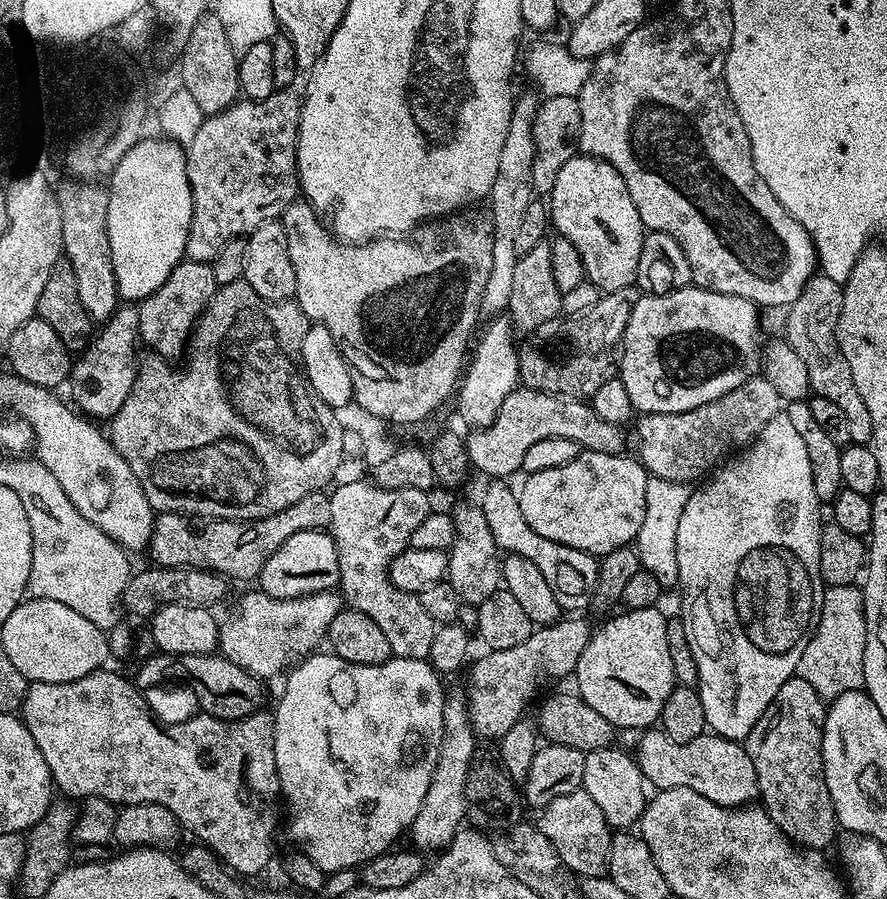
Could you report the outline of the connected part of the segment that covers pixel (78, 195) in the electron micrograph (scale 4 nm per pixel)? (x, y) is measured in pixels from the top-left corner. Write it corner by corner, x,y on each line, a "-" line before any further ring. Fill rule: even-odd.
76,182
65,196
59,197
62,214
62,256
70,262
74,278
78,281
78,298
82,300
82,310
94,322
107,322
115,314
121,303
118,282
114,278
114,266
110,254
110,234
108,233
108,190
96,182

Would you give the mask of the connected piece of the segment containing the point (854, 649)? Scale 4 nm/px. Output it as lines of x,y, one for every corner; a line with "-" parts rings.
854,584
829,585
823,594
816,629
799,659
797,675
825,700
864,688
866,626
863,591

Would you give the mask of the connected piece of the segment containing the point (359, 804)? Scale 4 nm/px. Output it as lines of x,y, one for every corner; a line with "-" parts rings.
317,651
299,661
296,669
293,667
287,673
288,681
284,684
284,693
274,707
276,721
276,737
274,738
274,758
276,769
280,775
280,790
286,801
286,816
292,819
292,836
296,839
295,847
314,858
318,866
322,866
325,874
340,871
343,868
359,869
376,856
389,851
400,835
407,833
412,827
418,810
422,810
422,798
426,798
426,790
430,790
430,778
434,766
438,762
438,750
442,742
442,714
446,691
440,685
442,676
428,660
415,660
393,656
384,664
355,664
346,662
327,651

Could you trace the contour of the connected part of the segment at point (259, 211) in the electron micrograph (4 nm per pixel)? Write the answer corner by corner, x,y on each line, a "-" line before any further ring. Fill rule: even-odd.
290,87
277,90
273,96
265,100
237,99
235,104
231,104
226,110
222,110
218,114
207,117
202,122
202,126
198,126
198,134
194,134
194,142
187,144
184,153
186,178
192,191
192,221
190,222
190,230
186,238
186,246
184,247
184,255
187,259
194,262
202,262
203,264
215,260
216,255
222,250
222,246
226,246
226,242
247,237
249,232
254,231
255,228
262,226
266,222
280,220
285,210
292,205
292,201
297,199
300,192
300,176
296,172
296,135
300,129
302,96
299,91
297,93
296,91
295,87

